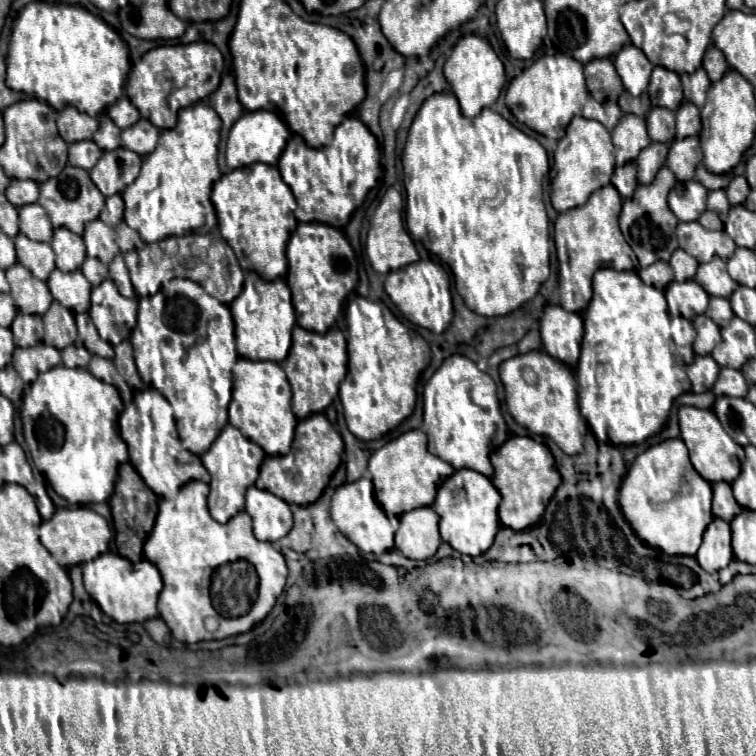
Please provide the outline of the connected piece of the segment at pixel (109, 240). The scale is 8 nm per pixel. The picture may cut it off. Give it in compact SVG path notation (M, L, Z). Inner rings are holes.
M92 220L84 228L84 244L88 250L88 256L96 256L104 264L108 264L120 250L114 242L114 228L104 224L102 220Z

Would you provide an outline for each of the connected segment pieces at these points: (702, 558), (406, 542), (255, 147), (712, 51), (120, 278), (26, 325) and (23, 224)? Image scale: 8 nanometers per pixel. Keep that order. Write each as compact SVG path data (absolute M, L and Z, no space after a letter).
M714 518L712 524L704 532L704 542L702 542L700 550L696 552L698 564L706 572L718 572L718 570L726 568L730 564L730 560L734 558L730 540L732 540L730 524L720 518Z
M416 508L412 512L406 512L400 516L400 528L396 532L396 548L410 560L428 560L430 556L436 554L440 546L440 534L438 534L438 516L436 512L428 508Z
M268 110L244 112L244 116L240 116L240 120L236 120L236 124L230 128L228 144L226 144L226 162L230 168L242 168L254 162L276 164L288 138L290 138L290 130L278 114Z
M710 46L704 54L704 62L702 62L704 70L708 72L710 80L716 82L720 80L720 76L724 76L724 72L728 70L728 62L724 60L724 54L716 48L716 46Z
M118 254L110 264L110 280L116 284L116 288L120 290L122 296L128 296L128 298L134 298L134 288L132 288L132 282L130 282L130 276L128 276L128 268L124 264L124 258L122 254Z
M18 312L18 316L14 318L10 330L14 334L14 340L16 340L16 346L34 346L40 341L40 336L36 333L36 330L44 330L44 324L42 317L34 314L22 314Z
M26 204L24 208L18 208L18 214L20 214L20 232L24 236L40 242L52 240L52 224L40 204Z

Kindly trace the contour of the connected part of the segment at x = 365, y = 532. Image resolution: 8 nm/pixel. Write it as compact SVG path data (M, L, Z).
M360 478L356 482L348 482L336 488L332 496L332 506L330 506L330 516L338 530L354 542L360 550L372 552L372 554L382 554L386 550L394 548L394 528L390 526L384 510L376 502L372 480L368 484L368 478Z

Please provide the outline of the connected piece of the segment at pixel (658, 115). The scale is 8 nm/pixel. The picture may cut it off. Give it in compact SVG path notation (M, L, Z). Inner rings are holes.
M652 108L646 114L648 124L648 136L654 142L674 142L676 128L674 128L674 112L668 108Z

